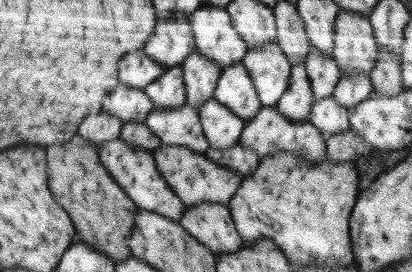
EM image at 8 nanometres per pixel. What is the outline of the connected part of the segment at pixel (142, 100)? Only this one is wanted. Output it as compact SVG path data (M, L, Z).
M117 86L117 90L109 92L105 98L105 112L109 116L117 116L121 122L144 122L154 109L153 101L143 89Z

